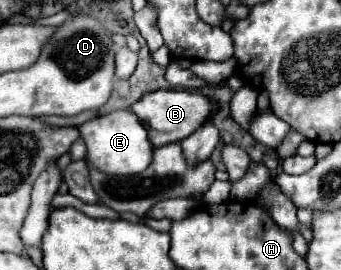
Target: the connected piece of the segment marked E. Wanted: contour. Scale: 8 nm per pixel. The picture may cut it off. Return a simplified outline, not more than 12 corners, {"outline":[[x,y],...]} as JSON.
{"outline":[[131,110],[87,120],[89,162],[113,176],[147,170],[155,148]]}

